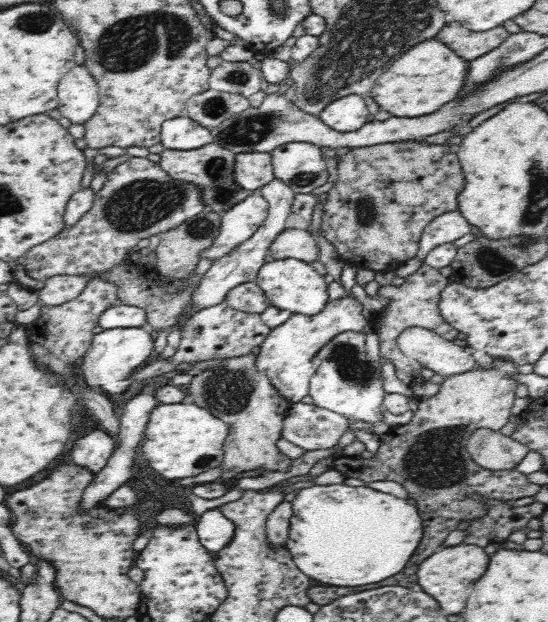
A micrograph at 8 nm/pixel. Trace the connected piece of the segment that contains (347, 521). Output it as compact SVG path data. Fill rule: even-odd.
M333 482L301 489L292 500L288 540L285 545L297 568L316 584L363 586L381 582L401 572L415 554L423 519L410 500L377 491Z

